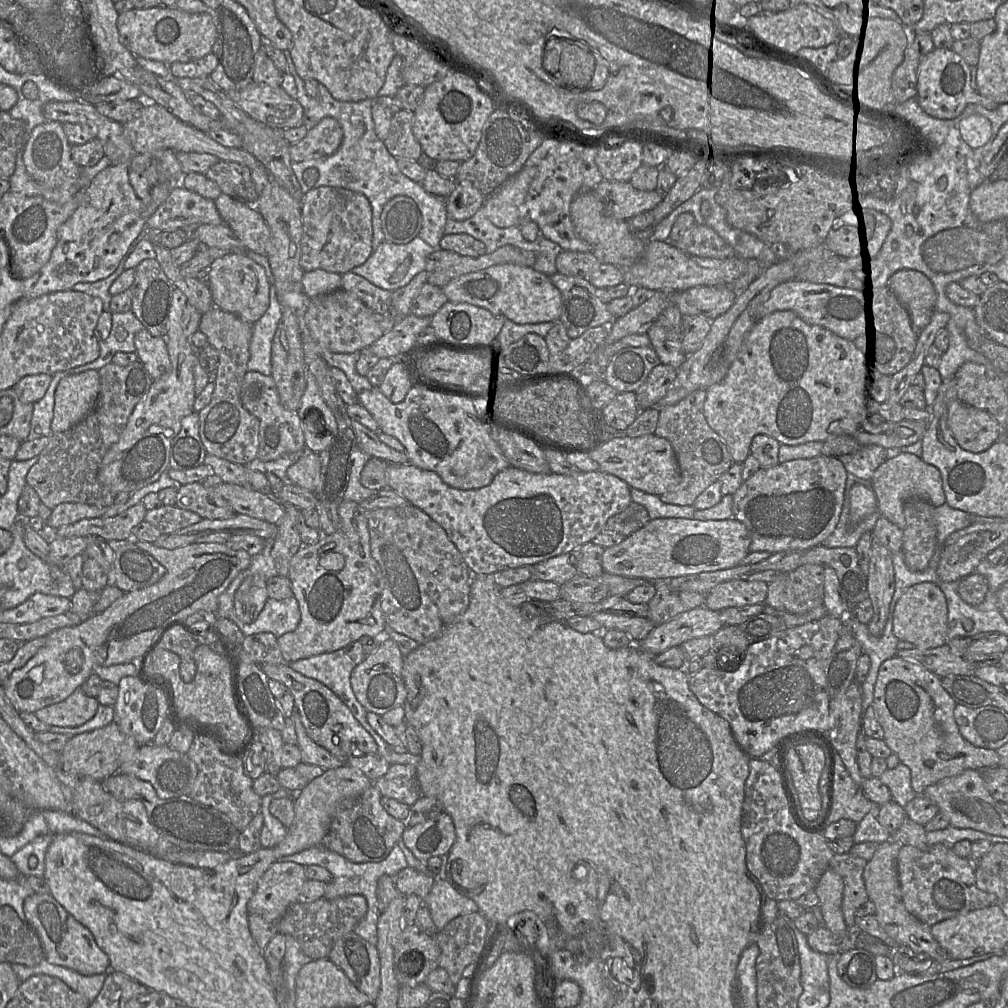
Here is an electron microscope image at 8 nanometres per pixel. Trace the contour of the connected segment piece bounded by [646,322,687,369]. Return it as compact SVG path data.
M654 322L646 333L650 339L650 346L655 350L660 362L679 369L687 357L682 350L681 326L680 332L666 331Z

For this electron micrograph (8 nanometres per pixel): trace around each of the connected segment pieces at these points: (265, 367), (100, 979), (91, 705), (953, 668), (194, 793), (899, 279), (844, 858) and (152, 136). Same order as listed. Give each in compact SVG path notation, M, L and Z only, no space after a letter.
M246 252L246 255L264 268L269 282L269 307L252 326L247 371L256 371L270 376L272 342L282 316L282 308L277 300L275 279L267 256L255 252Z
M45 958L33 967L17 963L12 963L11 967L20 982L40 974L56 977L63 981L70 989L85 997L89 1003L93 1002L98 996L106 977L106 974L85 976L72 969L51 964Z
M79 687L65 700L38 709L34 714L49 726L76 727L92 719L99 705L96 697L85 695Z
M947 644L932 649L901 649L896 655L933 672L940 678L948 675L972 676L977 667L966 663L961 656L954 654Z
M208 736L195 737L186 754L197 767L190 797L225 814L241 832L260 812L261 804L261 797L252 788L254 780L244 772L242 757L222 753L215 740Z
M898 270L890 277L887 286L895 293L908 312L935 309L937 301L935 287L929 278L920 271Z
M850 853L834 854L830 868L843 880L842 913L846 926L856 929L855 912L869 901L863 880L863 871L868 861Z
M146 102L143 108L132 119L123 124L136 153L172 149L175 152L209 153L217 156L220 160L236 162L250 169L255 168L260 163L254 155L242 148L222 146L206 132L183 122L165 107L155 102Z

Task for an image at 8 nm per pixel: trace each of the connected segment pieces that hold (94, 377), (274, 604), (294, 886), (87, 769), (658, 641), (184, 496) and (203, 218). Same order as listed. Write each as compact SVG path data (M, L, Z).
M97 370L64 377L55 392L52 434L64 432L88 416L95 408L100 390Z
M292 596L283 600L268 597L257 619L250 624L238 617L235 624L244 636L256 633L272 633L277 638L294 631L299 625L301 613L297 599Z
M294 862L273 863L258 881L247 906L248 913L276 923L292 904L298 903L306 881L303 866Z
M113 721L105 727L70 737L59 753L62 769L65 772L86 775L102 782L117 773L120 764L129 760L139 747Z
M703 605L655 626L636 645L644 652L656 656L671 647L681 646L687 640L712 636L724 626L720 611L710 610Z
M203 482L181 485L175 506L195 512L203 519L229 519L236 514L227 500Z
M181 184L175 186L167 199L148 218L148 230L192 230L200 224L224 223L214 200L190 191Z

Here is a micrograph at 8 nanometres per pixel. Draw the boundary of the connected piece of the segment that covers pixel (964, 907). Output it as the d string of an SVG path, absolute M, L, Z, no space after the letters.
M934 844L927 849L905 845L897 861L898 880L906 910L919 921L933 925L996 903L996 897L976 885L975 864L957 856L952 847Z

